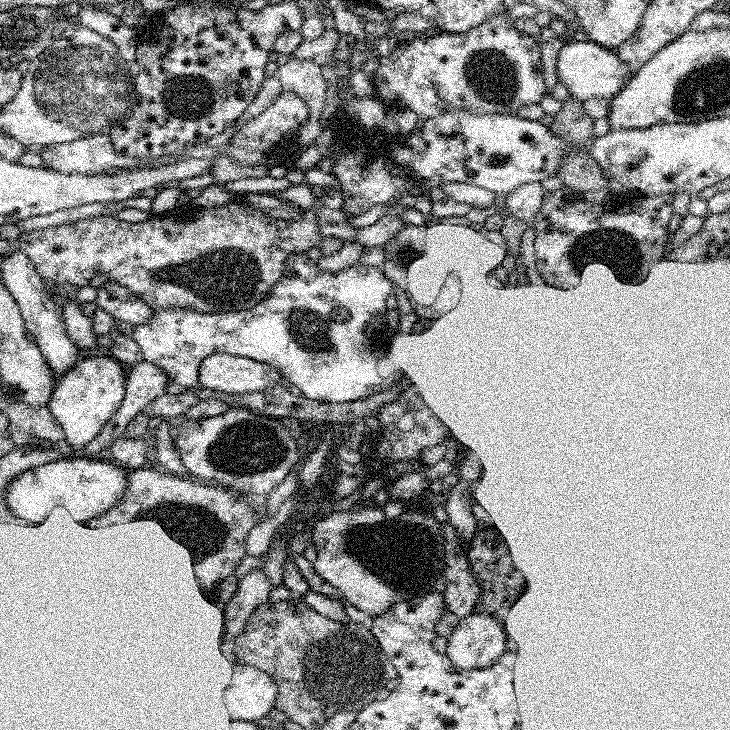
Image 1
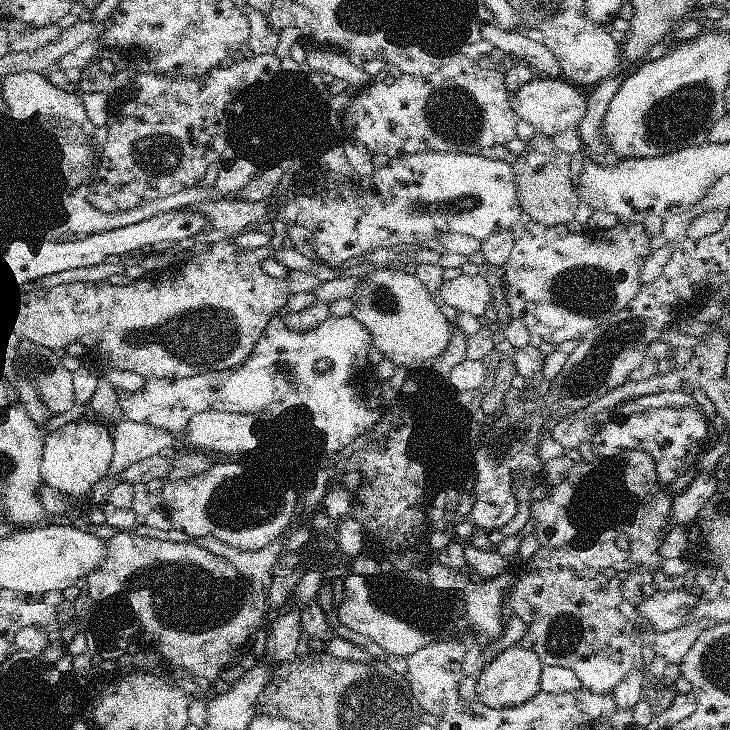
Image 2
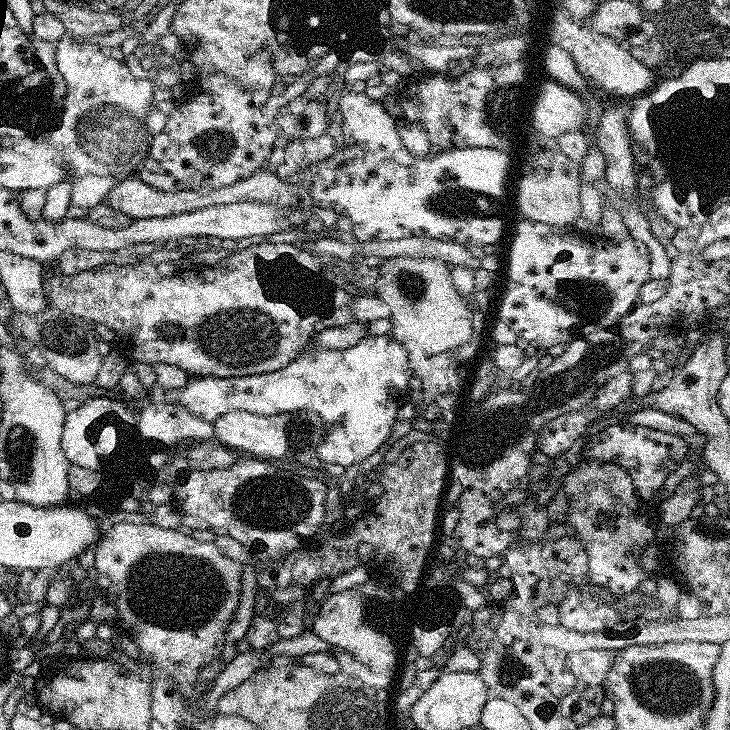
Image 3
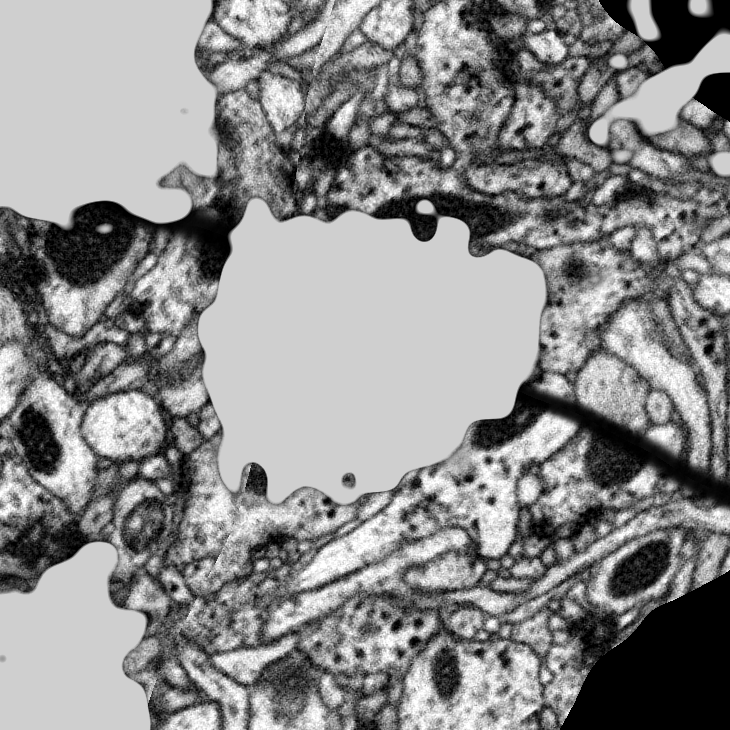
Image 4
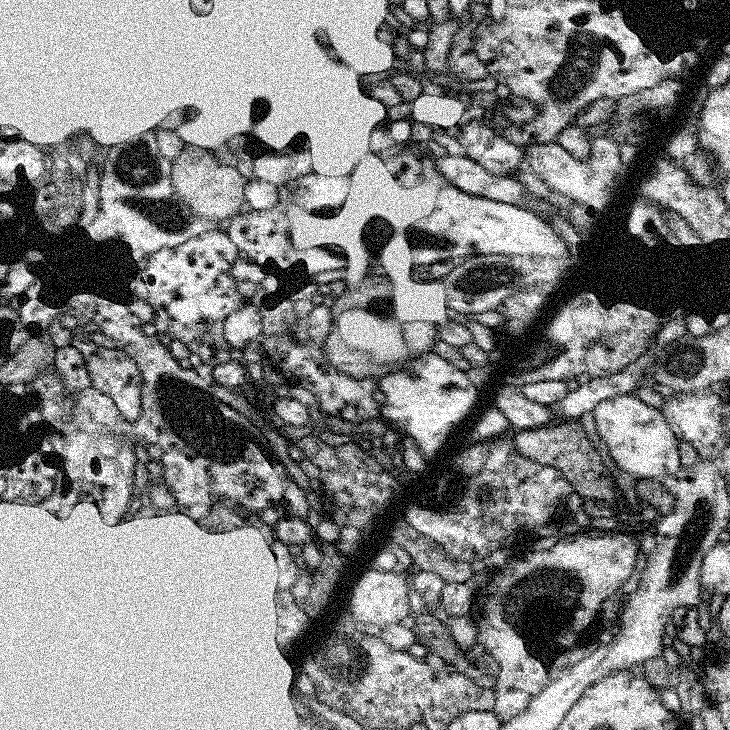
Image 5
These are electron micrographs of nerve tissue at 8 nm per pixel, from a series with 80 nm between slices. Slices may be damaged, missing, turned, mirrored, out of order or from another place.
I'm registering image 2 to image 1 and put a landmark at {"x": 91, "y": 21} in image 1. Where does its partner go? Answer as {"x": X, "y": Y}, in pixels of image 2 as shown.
{"x": 58, "y": 87}

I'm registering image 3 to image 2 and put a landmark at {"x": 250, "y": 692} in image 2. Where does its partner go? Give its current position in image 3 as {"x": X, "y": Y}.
{"x": 220, "y": 693}

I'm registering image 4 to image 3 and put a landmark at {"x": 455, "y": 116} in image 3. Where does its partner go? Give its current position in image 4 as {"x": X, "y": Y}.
{"x": 566, "y": 481}

